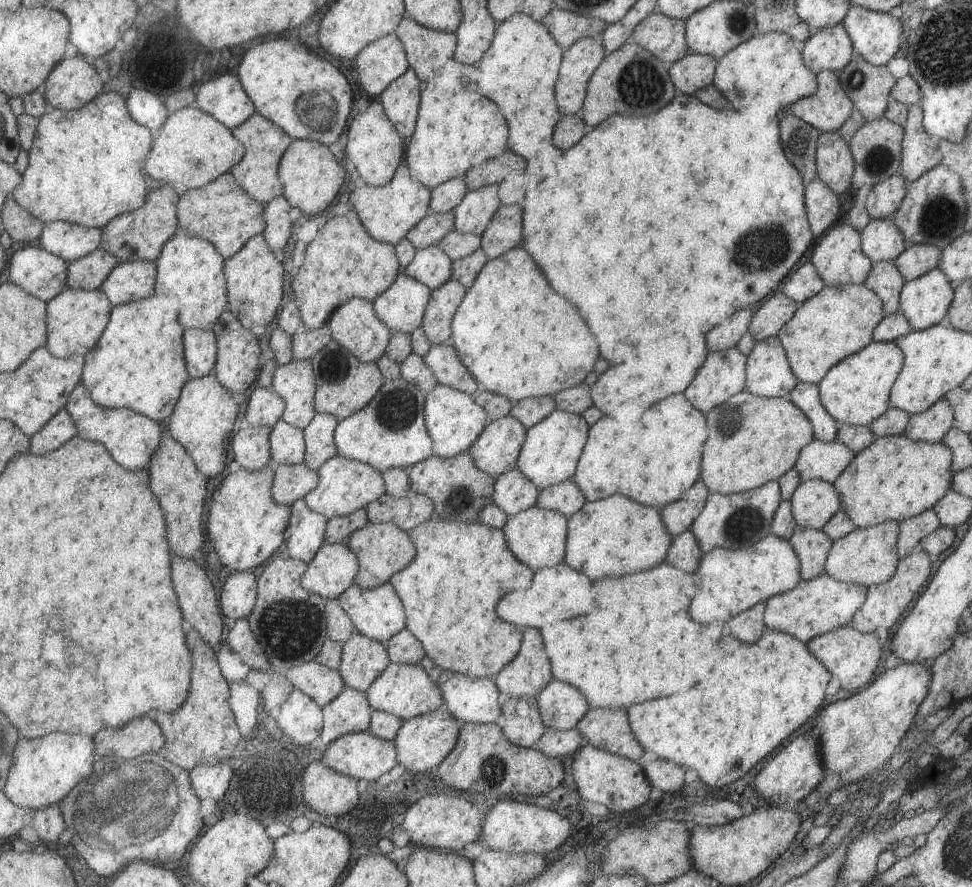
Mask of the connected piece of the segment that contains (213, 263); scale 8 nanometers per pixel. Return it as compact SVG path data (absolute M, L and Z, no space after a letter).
M179 228L176 236L164 246L161 256L155 261L158 266L156 292L179 298L180 321L185 328L211 330L219 317L229 310L226 261L212 242L191 235L183 228Z

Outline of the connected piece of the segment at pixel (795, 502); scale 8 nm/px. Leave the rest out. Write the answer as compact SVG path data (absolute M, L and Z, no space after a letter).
M817 479L801 481L789 502L794 521L804 529L820 529L840 510L833 485Z

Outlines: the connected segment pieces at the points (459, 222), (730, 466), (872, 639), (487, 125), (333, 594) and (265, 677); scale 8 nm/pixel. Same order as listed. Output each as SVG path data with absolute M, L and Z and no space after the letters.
M498 185L468 190L461 202L452 210L453 230L470 235L481 235L499 208L500 200L497 191Z
M743 390L704 417L708 435L700 458L700 479L709 493L740 493L778 479L794 466L801 448L814 439L811 423L787 397L758 397Z
M851 626L839 627L813 637L806 642L806 647L830 672L830 676L835 676L839 680L841 693L847 692L847 695L854 694L865 684L869 684L869 680L873 678L873 672L879 664L879 656L882 651L875 631L862 633Z
M451 59L433 75L433 78L423 82L420 87L416 125L413 134L406 138L403 163L408 168L409 176L428 189L452 178L463 178L465 171L472 166L477 166L490 158L500 157L505 152L507 140L505 118L489 98L481 98L472 77L475 72L475 64L462 65Z
M324 543L306 565L301 586L326 599L336 599L358 571L356 556L344 543Z
M269 668L267 671L250 669L244 681L257 690L264 702L264 710L268 712L271 708L285 702L293 689L283 672L277 672L273 668Z

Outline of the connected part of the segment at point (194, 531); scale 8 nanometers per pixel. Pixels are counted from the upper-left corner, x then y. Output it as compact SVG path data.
M165 436L161 439L159 450L152 456L148 471L152 474L151 488L157 494L164 515L167 518L169 542L177 556L187 556L199 559L199 550L205 546L205 529L203 516L205 502L207 502L206 474L203 474L196 465L195 459L189 451L175 437Z

